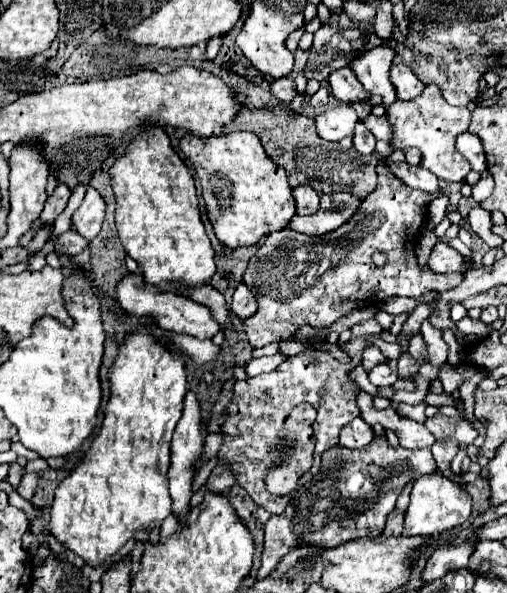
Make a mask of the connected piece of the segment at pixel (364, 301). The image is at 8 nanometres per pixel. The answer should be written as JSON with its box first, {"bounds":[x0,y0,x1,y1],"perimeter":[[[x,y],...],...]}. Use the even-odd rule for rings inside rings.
{"bounds":[242,164,462,348],"perimeter":[[[378,164],[376,172],[378,172],[376,190],[362,200],[362,204],[358,206],[358,212],[346,224],[342,224],[342,228],[336,228],[326,236],[306,236],[300,232],[292,232],[290,228],[284,228],[268,234],[268,238],[260,244],[258,252],[250,258],[250,264],[244,272],[244,284],[256,296],[258,310],[254,316],[244,318],[242,324],[248,336],[248,342],[254,348],[266,346],[276,340],[288,340],[296,332],[296,326],[302,326],[302,324],[310,324],[314,328],[326,328],[356,308],[376,306],[378,302],[384,302],[386,298],[392,298],[392,296],[420,298],[428,290],[444,292],[462,282],[460,272],[436,274],[430,268],[422,270],[414,256],[414,244],[418,240],[416,236],[420,234],[420,226],[426,220],[428,204],[442,192],[430,196],[430,194],[424,194],[422,190],[414,190],[406,186],[398,176],[394,176],[394,172],[386,164]],[[376,252],[386,254],[386,264],[382,268],[378,268],[372,260]]]}

